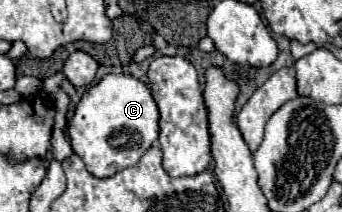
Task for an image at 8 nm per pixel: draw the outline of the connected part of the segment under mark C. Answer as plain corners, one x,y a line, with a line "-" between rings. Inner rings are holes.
108,73
96,85
88,87
82,93
80,103
76,105
76,111
68,123
70,145
72,151
84,161
88,173
92,173
98,179
106,179
112,177
116,171
122,171
138,163
138,159
146,153
146,149
158,139
158,119
160,119
158,107
152,99
150,89
142,81
126,73

